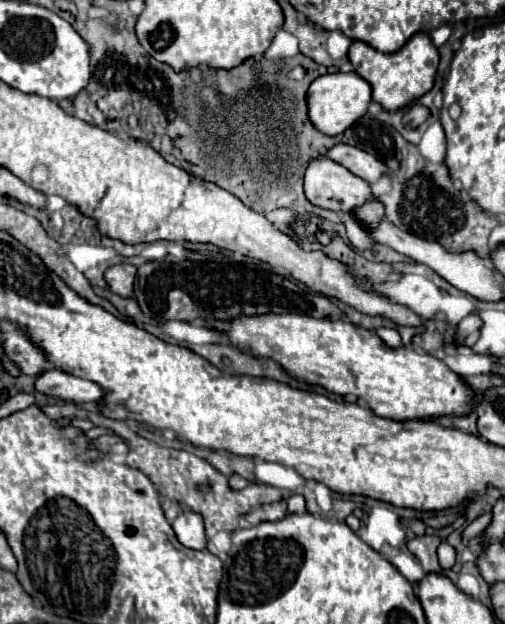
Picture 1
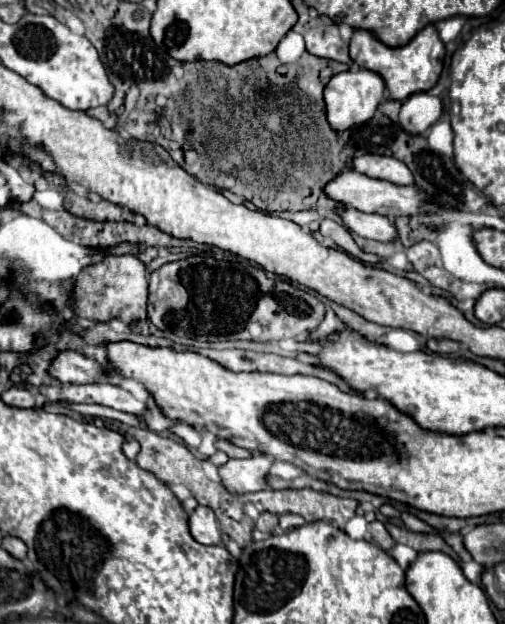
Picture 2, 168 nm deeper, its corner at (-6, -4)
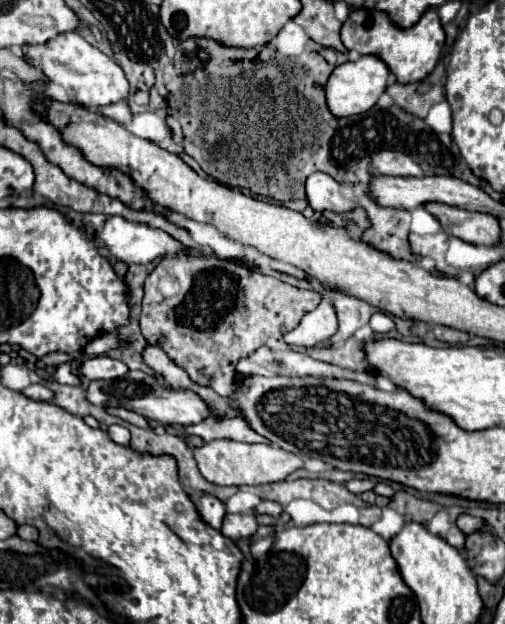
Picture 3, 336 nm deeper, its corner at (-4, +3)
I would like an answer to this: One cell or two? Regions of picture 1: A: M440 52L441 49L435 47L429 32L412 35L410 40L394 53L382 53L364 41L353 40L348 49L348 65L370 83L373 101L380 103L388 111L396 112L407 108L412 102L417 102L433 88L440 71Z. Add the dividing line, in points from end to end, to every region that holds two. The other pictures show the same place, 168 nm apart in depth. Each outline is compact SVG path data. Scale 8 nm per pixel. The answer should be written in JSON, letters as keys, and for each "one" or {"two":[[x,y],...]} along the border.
{"A":"one"}

